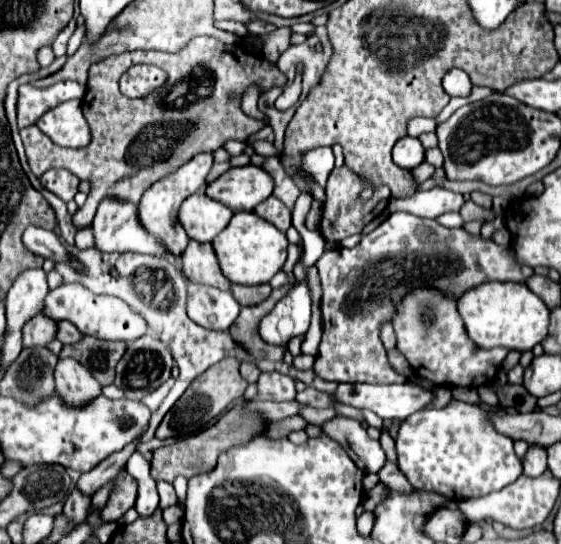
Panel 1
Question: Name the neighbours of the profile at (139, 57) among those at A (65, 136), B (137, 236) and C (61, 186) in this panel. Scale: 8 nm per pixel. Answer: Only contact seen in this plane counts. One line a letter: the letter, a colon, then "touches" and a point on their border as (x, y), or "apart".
A: touches (68, 146)
B: touches (110, 198)
C: touches (64, 169)

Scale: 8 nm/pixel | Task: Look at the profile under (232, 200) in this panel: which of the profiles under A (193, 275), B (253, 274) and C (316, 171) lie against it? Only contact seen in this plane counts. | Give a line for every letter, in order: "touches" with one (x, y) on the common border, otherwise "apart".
A: apart
B: touches (243, 211)
C: apart

